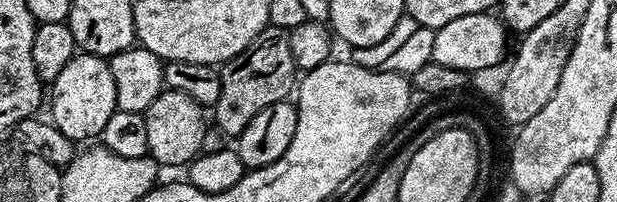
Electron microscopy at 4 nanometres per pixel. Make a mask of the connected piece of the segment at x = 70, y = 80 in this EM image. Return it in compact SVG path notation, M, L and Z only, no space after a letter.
M84 53L74 55L71 61L67 61L63 73L59 73L59 77L55 77L55 81L51 84L51 91L53 91L53 96L50 99L48 96L47 99L47 107L49 103L49 111L53 114L51 122L59 129L59 133L63 133L68 139L74 141L80 141L80 139L96 140L100 136L103 125L107 125L107 120L117 110L115 81L111 78L109 61L108 58L99 55L86 55Z

